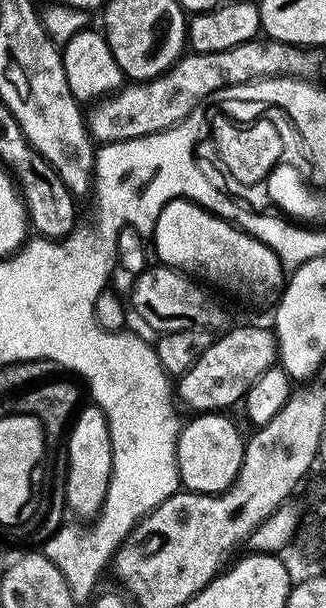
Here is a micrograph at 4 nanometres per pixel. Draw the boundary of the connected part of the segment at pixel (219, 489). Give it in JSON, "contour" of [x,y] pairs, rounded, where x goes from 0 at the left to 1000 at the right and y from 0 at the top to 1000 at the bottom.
{"contour":[[[613,681],[567,696],[543,727],[543,765],[552,794],[610,816],[678,816],[730,786],[748,758],[752,719],[736,719],[721,701],[687,681]]]}

